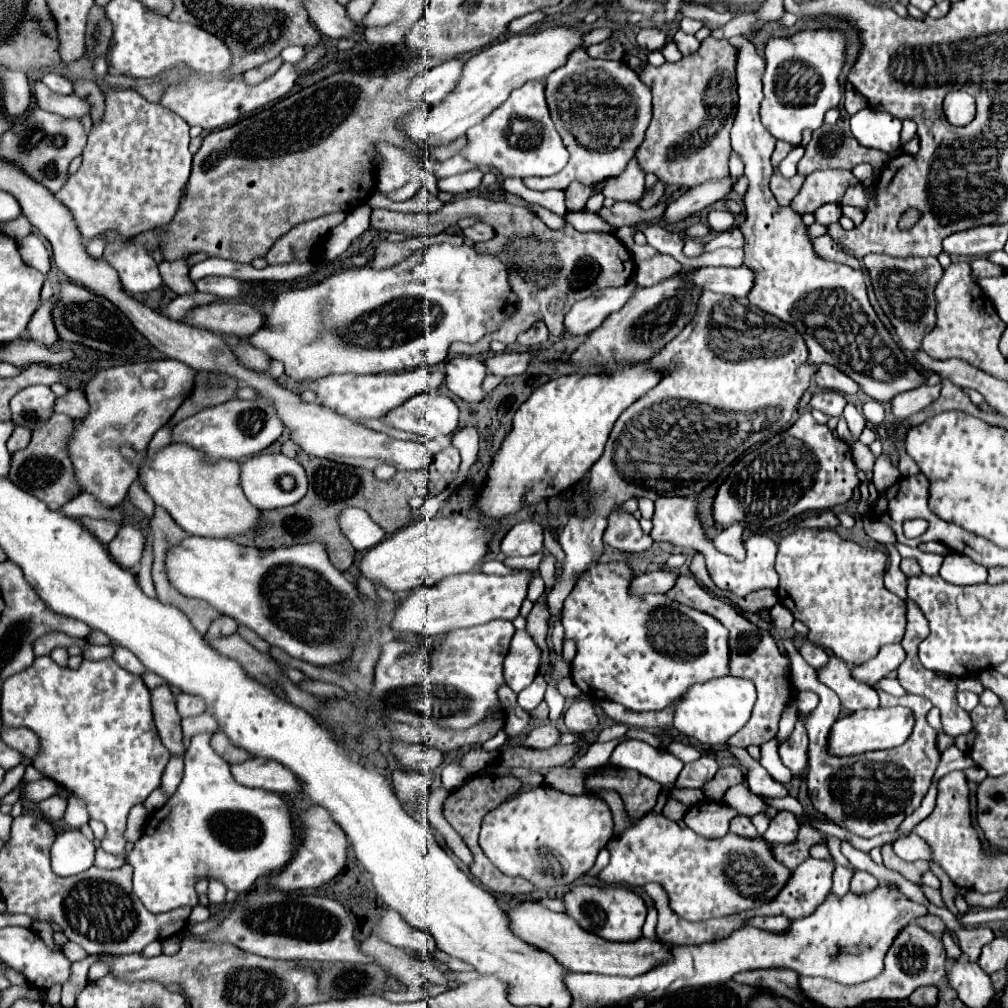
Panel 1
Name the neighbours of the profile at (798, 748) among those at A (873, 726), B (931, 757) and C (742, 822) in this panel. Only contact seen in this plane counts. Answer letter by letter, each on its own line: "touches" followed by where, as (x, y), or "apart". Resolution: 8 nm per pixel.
A: apart
B: touches (808, 744)
C: apart

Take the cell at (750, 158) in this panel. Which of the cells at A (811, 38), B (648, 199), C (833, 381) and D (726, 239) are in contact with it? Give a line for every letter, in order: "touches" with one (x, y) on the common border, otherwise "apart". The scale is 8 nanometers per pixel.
A: touches (761, 102)
B: apart
C: touches (845, 373)
D: touches (743, 236)

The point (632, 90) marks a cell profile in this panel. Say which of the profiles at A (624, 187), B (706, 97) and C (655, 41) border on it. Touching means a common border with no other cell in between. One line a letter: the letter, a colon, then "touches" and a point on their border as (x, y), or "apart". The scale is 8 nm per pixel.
A: touches (622, 171)
B: touches (651, 112)
C: apart

